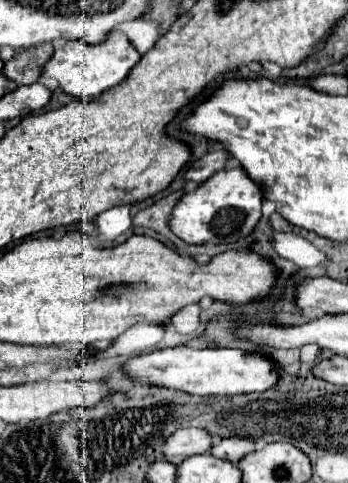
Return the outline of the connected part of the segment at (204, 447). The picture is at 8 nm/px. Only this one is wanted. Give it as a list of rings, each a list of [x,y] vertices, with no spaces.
[[[178,429],[178,433],[174,433],[170,441],[166,441],[164,459],[180,465],[192,455],[208,453],[212,447],[212,439],[212,433],[206,429]]]

